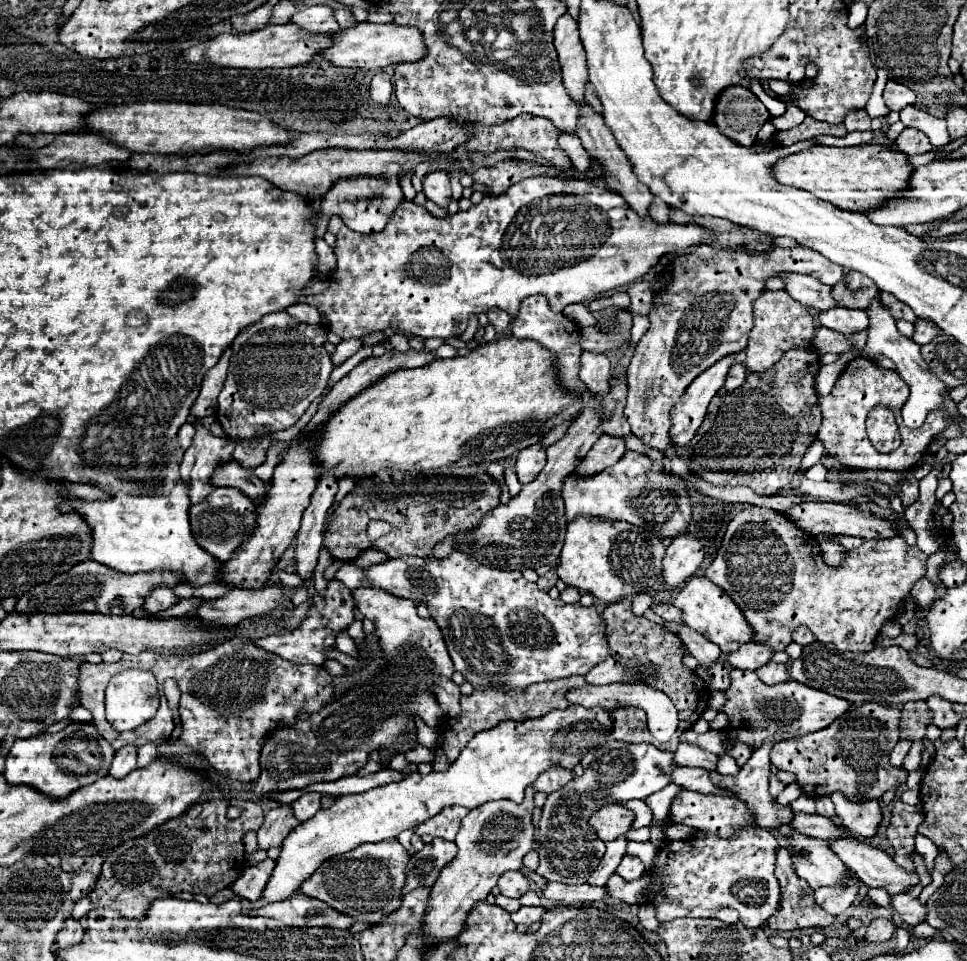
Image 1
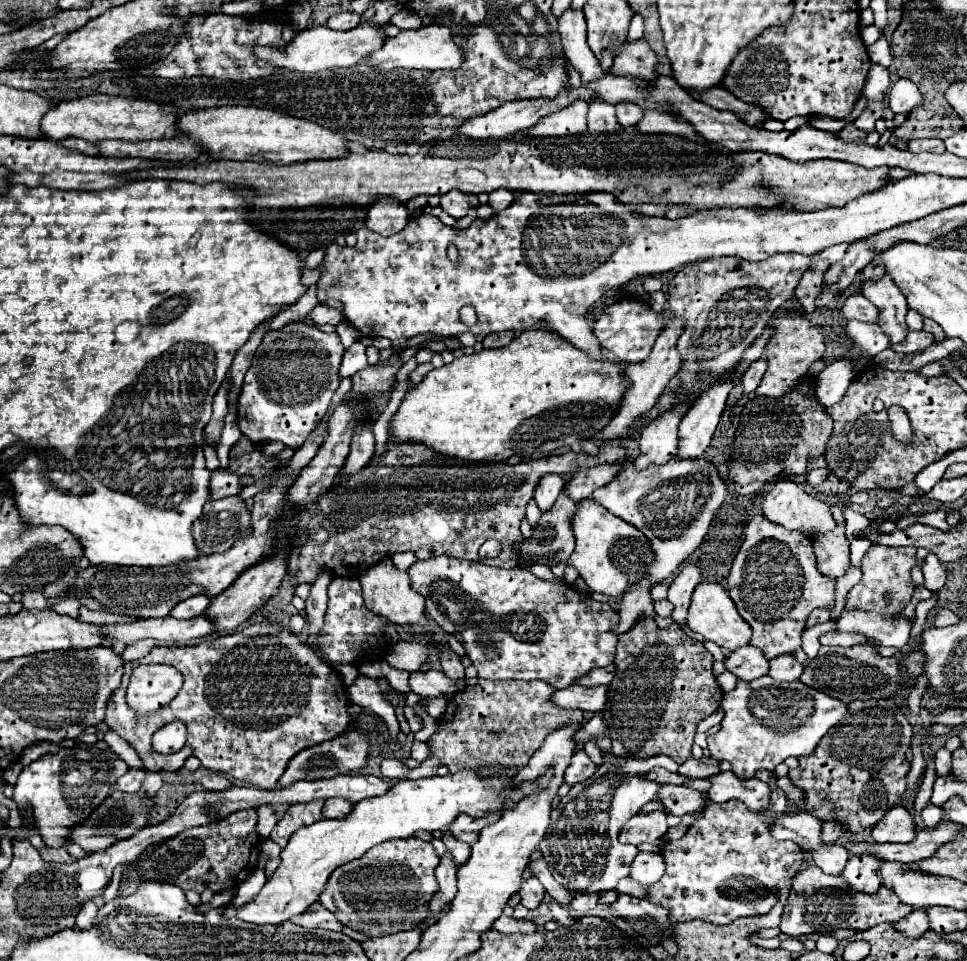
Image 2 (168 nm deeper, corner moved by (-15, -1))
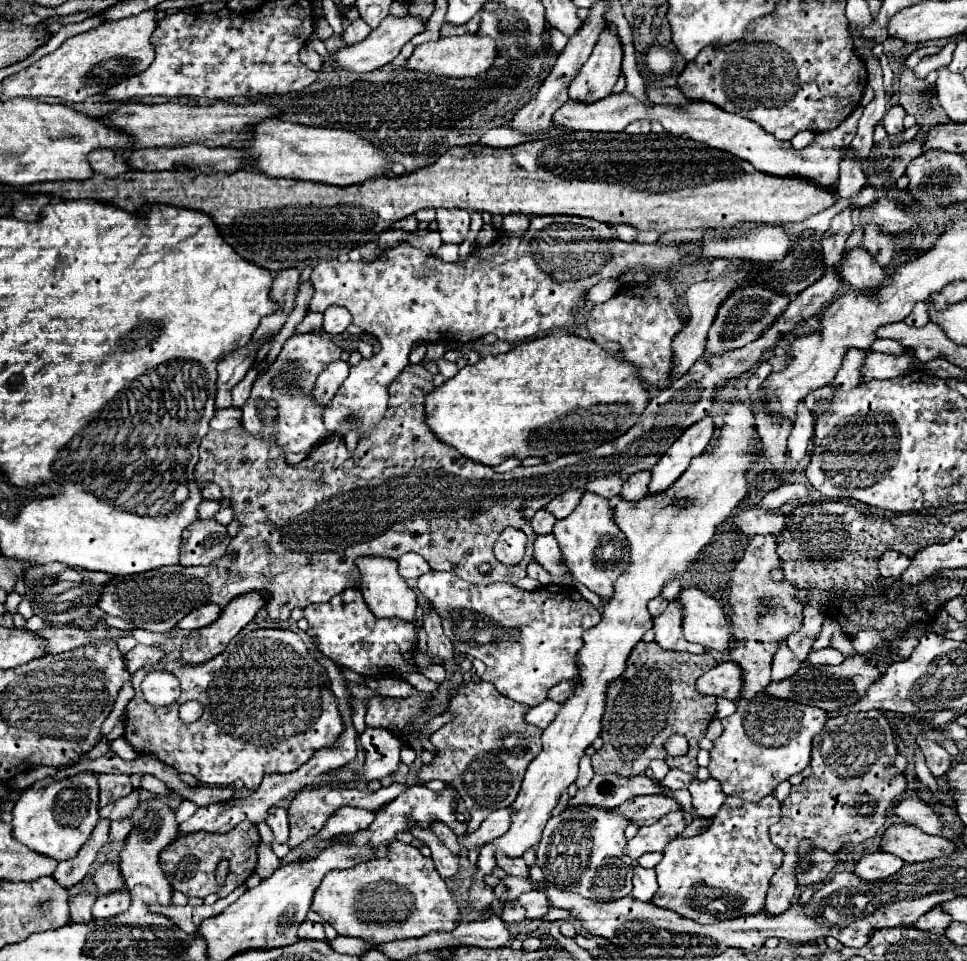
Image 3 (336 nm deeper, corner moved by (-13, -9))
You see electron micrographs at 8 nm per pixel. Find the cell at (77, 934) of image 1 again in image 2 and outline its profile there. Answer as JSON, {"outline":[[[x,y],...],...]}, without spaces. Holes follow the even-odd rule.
{"outline":[[[87,901],[77,915],[77,927],[83,931],[91,929],[95,925],[95,915],[97,915],[97,905],[93,901]]]}

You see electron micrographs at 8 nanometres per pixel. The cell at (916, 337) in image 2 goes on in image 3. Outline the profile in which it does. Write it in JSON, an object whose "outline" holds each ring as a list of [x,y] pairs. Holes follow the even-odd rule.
{"outline":[[[913,351],[903,355],[885,355],[885,353],[869,353],[861,367],[861,379],[873,381],[873,379],[893,379],[899,375],[905,375],[909,369],[909,363],[913,359]]]}

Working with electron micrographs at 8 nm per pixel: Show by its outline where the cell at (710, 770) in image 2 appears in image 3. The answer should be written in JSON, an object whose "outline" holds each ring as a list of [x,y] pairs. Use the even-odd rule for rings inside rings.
{"outline":[[[671,769],[665,779],[661,779],[661,785],[667,789],[687,789],[689,783],[693,781],[693,775],[681,771],[681,769]]]}

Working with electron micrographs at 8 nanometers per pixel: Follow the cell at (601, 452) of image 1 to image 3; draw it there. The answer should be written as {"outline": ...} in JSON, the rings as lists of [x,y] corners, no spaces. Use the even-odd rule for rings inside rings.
{"outline":[[[569,489],[569,491],[557,495],[555,499],[551,499],[543,509],[549,511],[549,513],[553,513],[555,519],[565,519],[565,517],[577,507],[581,495],[583,495],[583,491],[579,491],[579,489]]]}

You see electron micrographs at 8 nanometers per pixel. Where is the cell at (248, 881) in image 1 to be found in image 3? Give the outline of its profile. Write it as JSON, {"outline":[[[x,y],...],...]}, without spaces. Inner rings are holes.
{"outline":[[[263,843],[259,845],[259,859],[257,859],[257,869],[255,873],[261,877],[261,879],[267,879],[271,877],[279,867],[279,859],[275,857],[275,853],[271,851],[271,845],[269,843]]]}

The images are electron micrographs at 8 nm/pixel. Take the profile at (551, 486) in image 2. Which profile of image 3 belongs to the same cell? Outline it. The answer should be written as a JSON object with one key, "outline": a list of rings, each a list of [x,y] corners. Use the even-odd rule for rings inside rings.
{"outline":[[[539,509],[531,521],[531,527],[537,535],[549,535],[553,531],[553,525],[555,525],[555,517],[545,509]]]}

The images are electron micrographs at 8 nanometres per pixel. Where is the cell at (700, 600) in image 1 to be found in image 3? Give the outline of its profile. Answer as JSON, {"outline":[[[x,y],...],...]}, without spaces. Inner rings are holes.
{"outline":[[[689,587],[677,599],[683,613],[683,635],[689,643],[699,643],[715,651],[729,651],[733,647],[731,625],[713,597]]]}

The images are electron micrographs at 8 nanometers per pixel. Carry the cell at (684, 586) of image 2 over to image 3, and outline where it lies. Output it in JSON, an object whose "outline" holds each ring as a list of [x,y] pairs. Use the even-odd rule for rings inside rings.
{"outline":[[[671,601],[667,611],[657,615],[653,621],[655,621],[655,627],[653,627],[655,641],[659,643],[661,649],[667,649],[667,651],[687,651],[687,653],[705,653],[707,651],[705,647],[687,643],[683,639],[681,607],[679,607],[677,601]]]}

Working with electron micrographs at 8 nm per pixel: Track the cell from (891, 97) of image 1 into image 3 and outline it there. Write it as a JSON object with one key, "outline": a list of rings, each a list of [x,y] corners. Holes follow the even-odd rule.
{"outline":[[[895,105],[885,113],[881,123],[883,123],[883,127],[889,135],[895,135],[895,133],[901,133],[905,129],[903,127],[903,117],[905,117],[905,109],[901,105]]]}

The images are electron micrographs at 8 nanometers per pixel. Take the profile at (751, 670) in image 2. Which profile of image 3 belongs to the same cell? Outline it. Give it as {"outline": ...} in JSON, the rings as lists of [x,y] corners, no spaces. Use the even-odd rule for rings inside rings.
{"outline":[[[719,663],[697,679],[697,693],[735,701],[741,695],[741,683],[741,667],[737,663]]]}

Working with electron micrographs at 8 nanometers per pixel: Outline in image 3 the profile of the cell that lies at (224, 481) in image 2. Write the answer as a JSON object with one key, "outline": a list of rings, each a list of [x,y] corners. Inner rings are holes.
{"outline":[[[203,499],[203,501],[201,501],[201,507],[197,507],[197,517],[199,517],[199,519],[211,519],[219,509],[221,509],[221,503],[219,503],[219,501]]]}

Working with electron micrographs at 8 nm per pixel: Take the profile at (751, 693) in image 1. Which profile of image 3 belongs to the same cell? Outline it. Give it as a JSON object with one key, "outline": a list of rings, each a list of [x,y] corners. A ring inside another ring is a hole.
{"outline":[[[757,693],[753,699],[741,699],[737,701],[737,711],[721,721],[725,731],[711,749],[709,775],[721,783],[725,795],[761,801],[779,783],[809,765],[811,739],[823,729],[825,721],[827,715],[823,709],[773,699],[765,693]]]}

